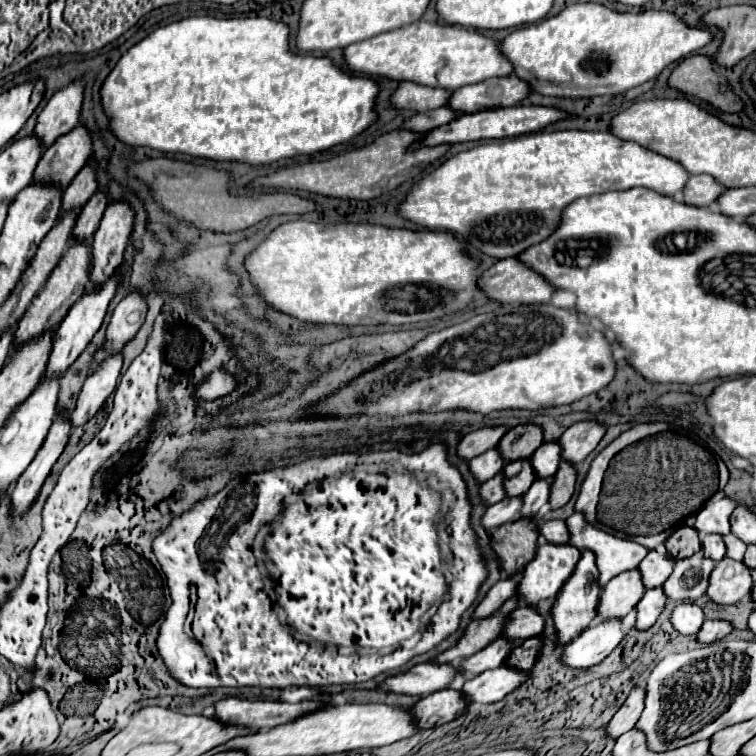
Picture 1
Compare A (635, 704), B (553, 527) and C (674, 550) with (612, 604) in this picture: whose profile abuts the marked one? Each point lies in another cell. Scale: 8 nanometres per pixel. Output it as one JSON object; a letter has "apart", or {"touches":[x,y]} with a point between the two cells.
{"A":"apart","B":"apart","C":"apart"}

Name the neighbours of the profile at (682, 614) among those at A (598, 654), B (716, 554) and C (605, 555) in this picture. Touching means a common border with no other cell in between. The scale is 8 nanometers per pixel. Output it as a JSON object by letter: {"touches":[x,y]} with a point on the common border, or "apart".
{"A":"apart","B":"apart","C":"apart"}

